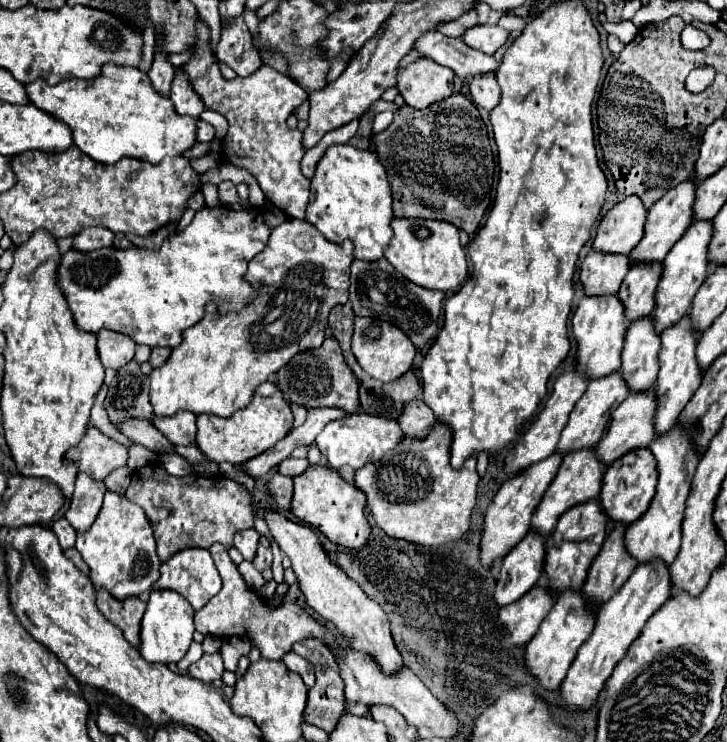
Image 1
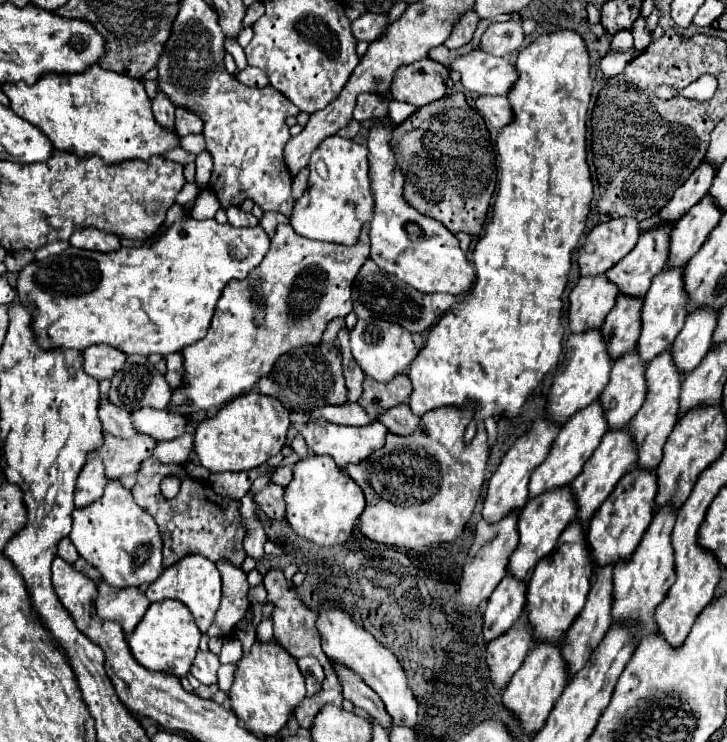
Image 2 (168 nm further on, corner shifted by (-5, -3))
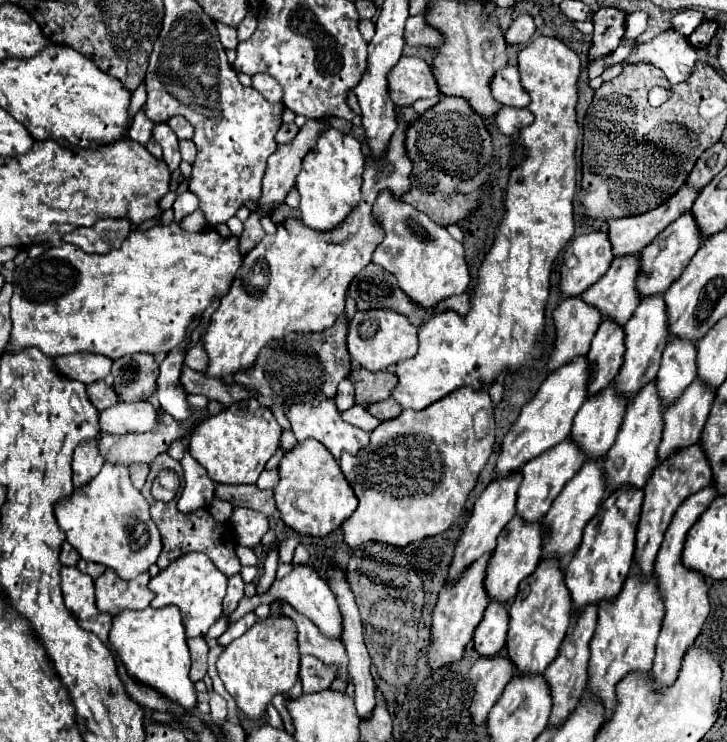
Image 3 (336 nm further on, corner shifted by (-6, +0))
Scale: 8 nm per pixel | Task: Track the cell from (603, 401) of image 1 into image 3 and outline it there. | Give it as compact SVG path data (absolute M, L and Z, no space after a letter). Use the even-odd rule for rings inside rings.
M570 438L560 442L558 446L550 448L548 452L540 454L536 460L528 462L522 466L522 482L518 488L518 500L516 500L516 516L520 516L524 522L532 524L538 522L554 502L554 498L562 492L568 480L574 478L574 474L582 468L584 464L584 454L576 444L572 444Z

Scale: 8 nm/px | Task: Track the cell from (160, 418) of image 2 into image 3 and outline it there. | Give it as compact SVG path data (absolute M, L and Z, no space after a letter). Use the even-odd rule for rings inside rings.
M118 402L98 414L98 424L100 432L108 434L144 432L156 424L156 416L158 412L150 402Z

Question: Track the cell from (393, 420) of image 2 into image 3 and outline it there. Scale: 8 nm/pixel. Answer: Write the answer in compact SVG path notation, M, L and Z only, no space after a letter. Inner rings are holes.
M386 398L386 400L380 400L380 402L374 402L368 406L368 412L372 416L376 416L378 420L390 420L390 418L396 418L396 414L400 414L400 404L396 404L396 400L392 398Z

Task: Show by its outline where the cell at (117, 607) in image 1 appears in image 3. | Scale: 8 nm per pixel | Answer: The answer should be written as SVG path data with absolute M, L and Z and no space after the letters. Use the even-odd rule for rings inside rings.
M110 568L94 582L96 586L96 606L100 612L116 614L124 608L128 610L144 610L150 606L154 594L148 590L150 576L148 572L132 578L122 580Z

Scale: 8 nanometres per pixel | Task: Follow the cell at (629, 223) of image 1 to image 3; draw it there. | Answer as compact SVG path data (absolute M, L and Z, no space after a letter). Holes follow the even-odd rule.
M590 232L578 236L564 252L564 266L560 268L560 296L580 296L588 286L598 282L610 268L612 246L608 244L608 232Z

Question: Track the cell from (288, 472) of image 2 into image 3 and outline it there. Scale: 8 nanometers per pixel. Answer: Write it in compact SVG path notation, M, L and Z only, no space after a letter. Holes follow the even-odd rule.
M264 470L264 472L260 474L256 486L258 486L260 490L274 490L276 484L278 484L278 480L280 480L280 478L278 478L278 470Z

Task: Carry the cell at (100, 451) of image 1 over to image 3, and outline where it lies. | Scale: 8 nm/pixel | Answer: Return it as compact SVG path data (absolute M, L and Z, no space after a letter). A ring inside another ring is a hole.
M152 396L148 402L158 408L158 422L156 422L156 426L154 426L152 430L142 432L142 434L136 434L136 432L134 432L134 434L124 434L124 436L100 434L100 454L102 454L108 462L118 462L118 464L124 464L124 466L130 466L130 464L134 464L134 462L144 462L144 464L148 464L148 462L152 462L158 454L168 452L168 448L170 448L170 444L172 444L174 440L180 440L194 424L198 424L198 422L208 414L206 410L192 408L192 416L190 416L188 420L184 420L184 422L178 422L178 420L174 420L172 416L168 416L168 414L156 404L154 396Z

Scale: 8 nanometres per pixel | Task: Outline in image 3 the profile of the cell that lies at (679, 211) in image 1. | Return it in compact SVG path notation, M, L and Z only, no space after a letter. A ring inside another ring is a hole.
M636 256L614 258L608 272L584 292L582 300L620 326L628 322L636 306L640 304L640 296L636 298Z

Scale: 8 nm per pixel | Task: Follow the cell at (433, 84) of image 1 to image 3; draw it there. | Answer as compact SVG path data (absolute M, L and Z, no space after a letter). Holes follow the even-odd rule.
M402 56L388 72L388 94L396 106L410 106L420 98L438 96L432 68L422 58Z

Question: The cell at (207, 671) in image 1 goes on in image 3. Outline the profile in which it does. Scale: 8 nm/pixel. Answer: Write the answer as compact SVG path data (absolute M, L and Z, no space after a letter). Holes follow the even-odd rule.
M190 638L188 640L188 650L190 650L190 658L192 658L192 668L190 668L190 680L198 682L204 678L206 674L206 656L208 656L208 646L204 642L204 638Z

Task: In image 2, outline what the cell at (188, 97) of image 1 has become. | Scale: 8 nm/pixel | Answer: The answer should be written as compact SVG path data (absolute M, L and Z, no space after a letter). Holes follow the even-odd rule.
M177 107L177 111L175 111L175 131L181 137L185 137L189 133L201 133L203 131L203 121L193 111L189 111L185 107Z

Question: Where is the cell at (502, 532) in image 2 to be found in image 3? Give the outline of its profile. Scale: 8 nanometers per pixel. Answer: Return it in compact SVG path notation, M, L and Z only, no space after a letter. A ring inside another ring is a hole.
M488 556L484 560L476 560L468 572L456 582L456 588L442 588L438 602L432 610L432 626L430 626L430 644L426 646L428 652L428 666L442 668L446 664L456 664L462 660L466 646L472 642L472 634L482 620L482 614L488 606L488 596L484 596L484 564L488 564Z

